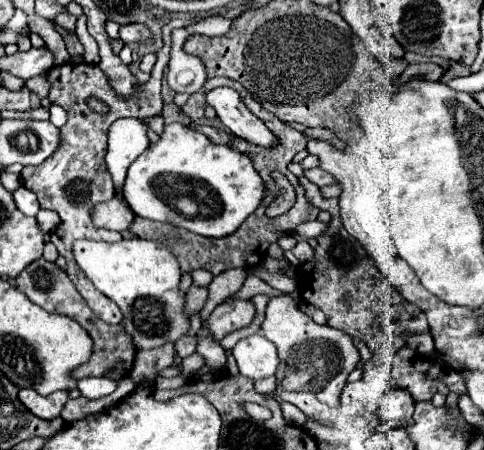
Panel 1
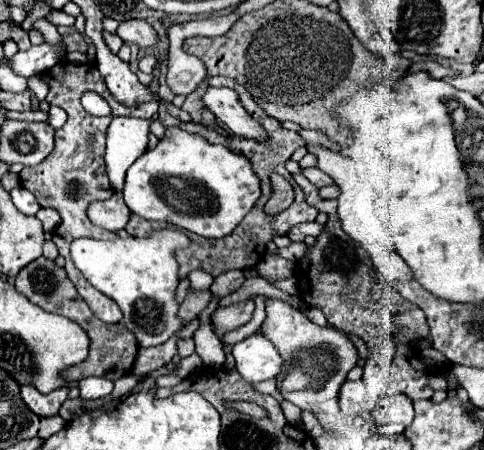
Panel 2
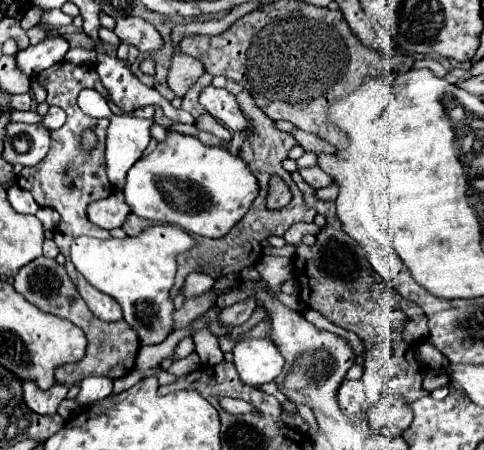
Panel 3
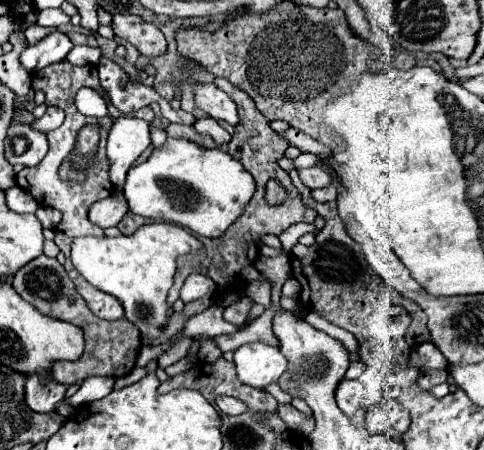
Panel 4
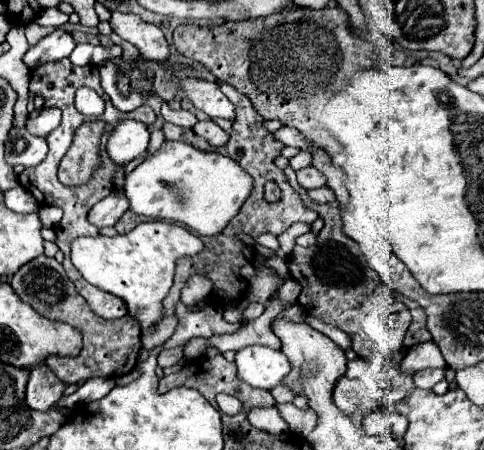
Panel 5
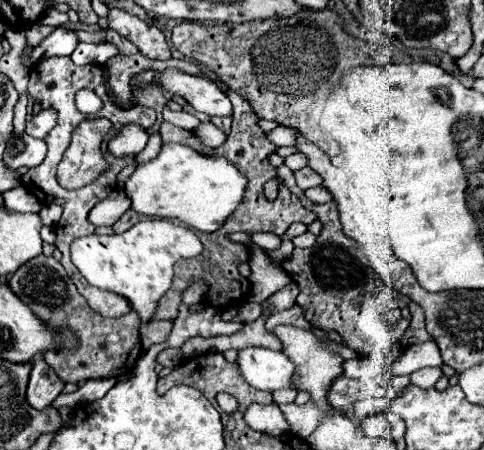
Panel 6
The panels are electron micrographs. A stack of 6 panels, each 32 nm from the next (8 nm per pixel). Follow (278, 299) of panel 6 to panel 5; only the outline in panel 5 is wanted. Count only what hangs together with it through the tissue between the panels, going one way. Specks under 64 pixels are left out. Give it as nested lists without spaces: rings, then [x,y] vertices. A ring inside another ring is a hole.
[[[288,278],[288,280],[282,284],[282,288],[280,288],[280,302],[296,300],[298,294],[300,294],[300,290],[302,290],[302,286],[300,286],[296,280]]]

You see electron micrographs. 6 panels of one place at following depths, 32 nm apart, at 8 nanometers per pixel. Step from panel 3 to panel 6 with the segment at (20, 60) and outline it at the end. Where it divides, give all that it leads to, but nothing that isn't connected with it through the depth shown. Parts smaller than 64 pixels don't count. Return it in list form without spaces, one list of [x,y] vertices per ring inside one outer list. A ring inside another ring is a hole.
[[[56,28],[50,36],[46,36],[32,52],[28,54],[28,60],[32,64],[38,64],[40,60],[52,58],[52,56],[70,56],[78,44],[78,38],[72,30],[66,28]]]

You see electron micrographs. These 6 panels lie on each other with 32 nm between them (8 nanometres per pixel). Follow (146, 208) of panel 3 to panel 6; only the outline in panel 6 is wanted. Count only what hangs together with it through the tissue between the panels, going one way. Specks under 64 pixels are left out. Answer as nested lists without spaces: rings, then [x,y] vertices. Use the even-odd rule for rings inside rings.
[[[162,144],[154,160],[136,166],[124,190],[134,212],[156,218],[176,218],[198,232],[212,234],[224,226],[242,202],[246,186],[248,178],[230,160],[222,156],[204,156],[184,144]]]

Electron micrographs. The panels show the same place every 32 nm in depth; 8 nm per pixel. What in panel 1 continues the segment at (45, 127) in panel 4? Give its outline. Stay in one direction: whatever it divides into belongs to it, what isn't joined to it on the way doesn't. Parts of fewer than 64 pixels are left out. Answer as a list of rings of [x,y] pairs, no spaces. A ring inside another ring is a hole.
[[[52,104],[52,106],[50,106],[50,122],[52,122],[54,126],[62,128],[62,126],[66,124],[66,110],[64,110],[62,106]]]

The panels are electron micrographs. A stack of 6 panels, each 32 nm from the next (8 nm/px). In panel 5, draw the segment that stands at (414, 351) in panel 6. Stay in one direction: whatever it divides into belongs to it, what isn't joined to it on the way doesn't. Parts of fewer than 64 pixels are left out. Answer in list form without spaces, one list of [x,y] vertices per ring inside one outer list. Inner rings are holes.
[[[422,342],[410,348],[410,352],[406,354],[406,358],[402,360],[400,368],[404,372],[418,372],[424,368],[446,368],[446,362],[440,354],[440,350],[436,348],[436,344],[432,342]]]

